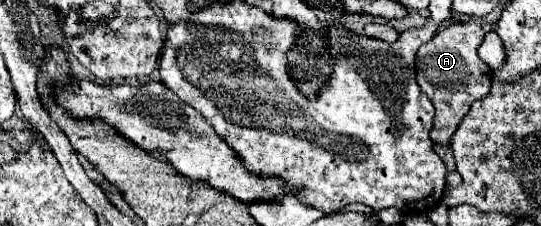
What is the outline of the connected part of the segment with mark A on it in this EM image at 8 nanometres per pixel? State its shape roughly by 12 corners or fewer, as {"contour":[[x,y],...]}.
{"contour":[[476,22],[438,30],[416,52],[416,82],[448,146],[472,102],[490,92]]}

